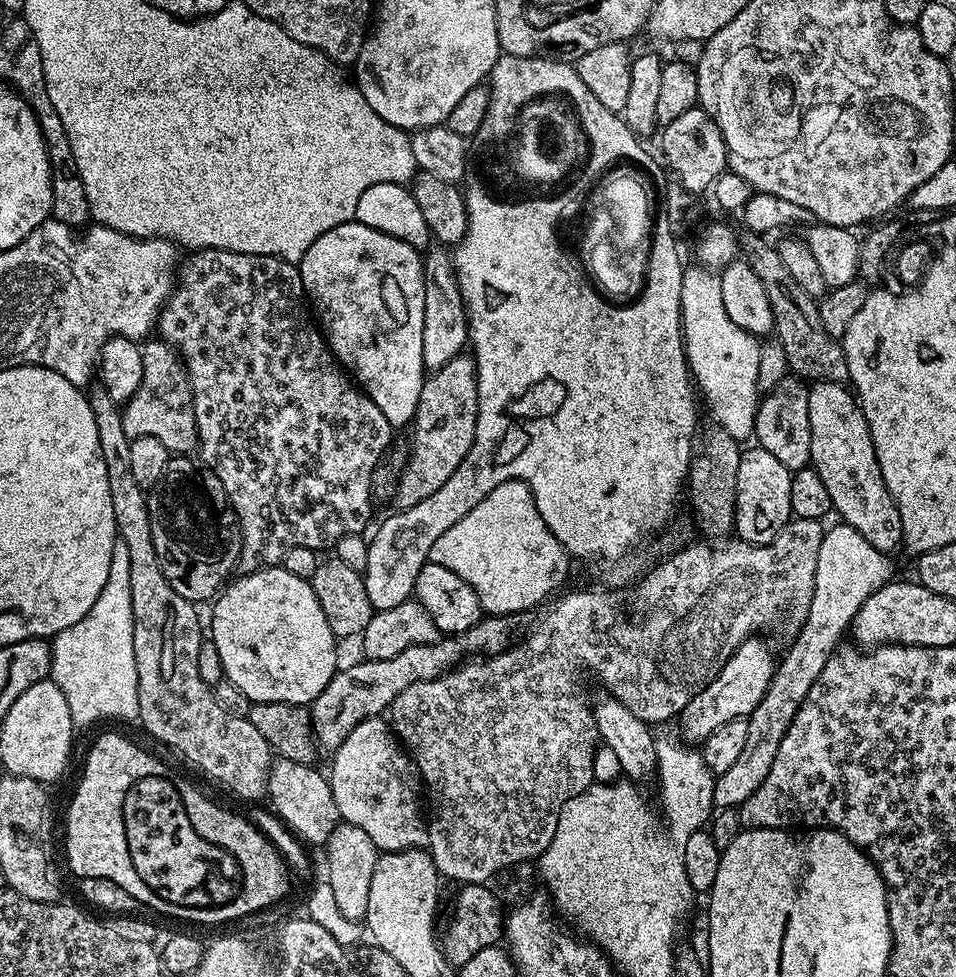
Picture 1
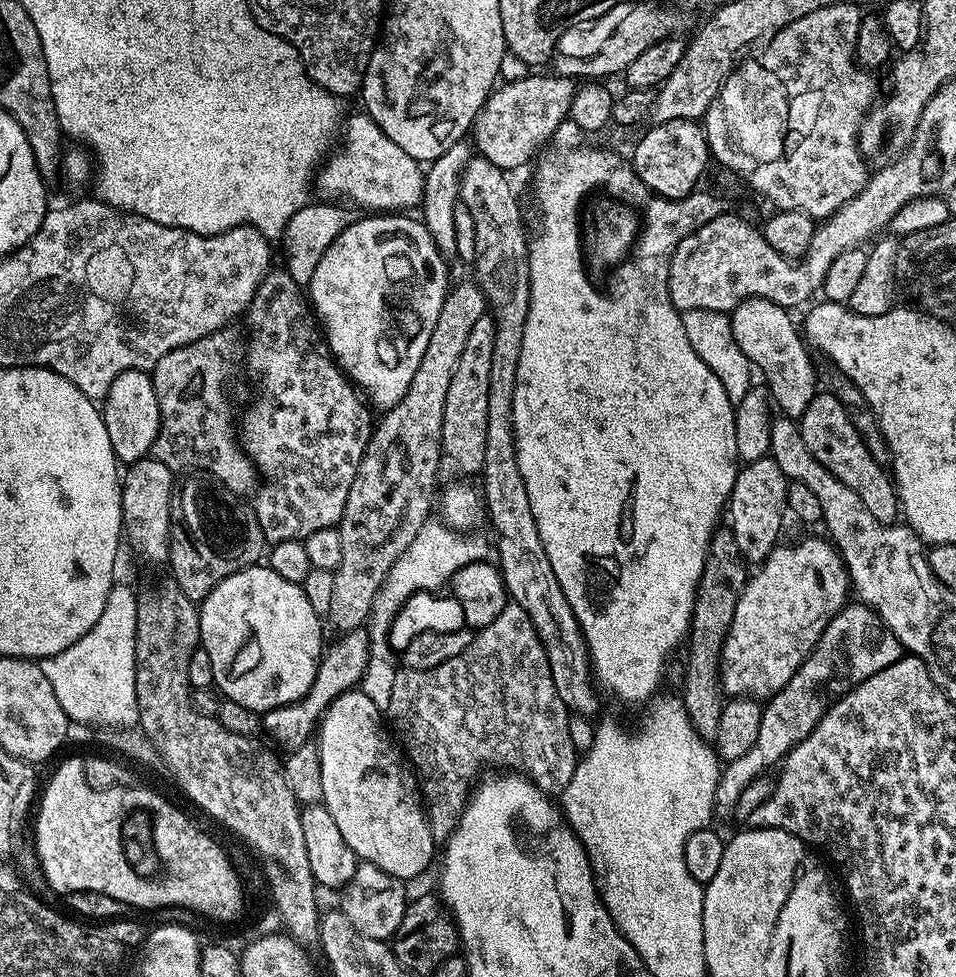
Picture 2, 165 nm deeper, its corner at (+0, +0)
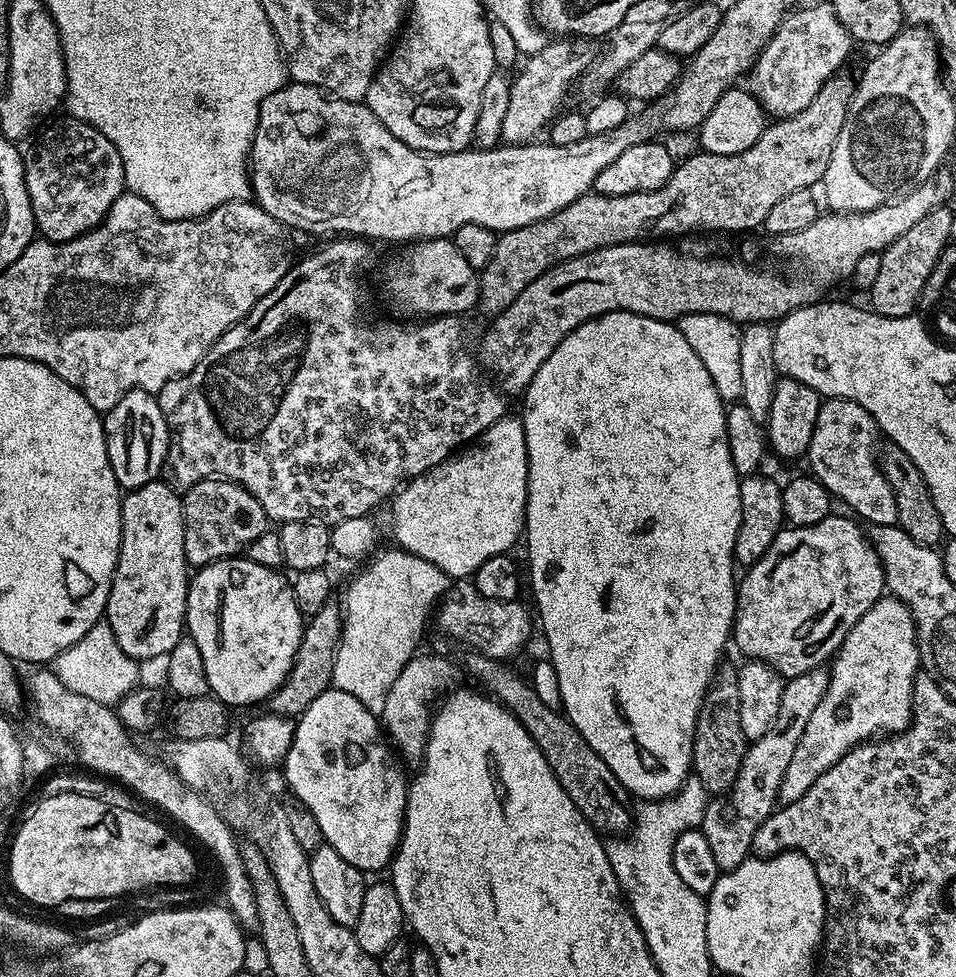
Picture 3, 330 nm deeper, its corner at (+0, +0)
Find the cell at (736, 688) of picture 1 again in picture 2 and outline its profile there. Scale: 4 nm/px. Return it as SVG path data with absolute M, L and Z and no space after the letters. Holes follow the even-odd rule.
M812 536L809 540L800 540L797 544L784 544L773 548L768 557L759 565L760 568L751 573L745 584L742 594L738 598L738 606L734 610L734 622L730 626L730 630L726 634L726 642L722 648L720 655L720 684L724 687L725 693L729 697L734 696L751 696L753 698L771 698L776 693L781 692L786 686L786 682L790 682L790 678L794 678L794 674L804 665L804 659L811 654L814 646L818 642L820 635L826 630L826 626L831 620L840 613L841 608L850 600L850 581L848 578L848 570L844 567L844 559L841 558L839 552L836 551L835 544L827 539Z

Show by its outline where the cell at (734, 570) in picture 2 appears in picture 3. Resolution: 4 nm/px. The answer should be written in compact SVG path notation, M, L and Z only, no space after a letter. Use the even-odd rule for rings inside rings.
M721 663L712 677L712 684L700 707L696 719L696 733L694 734L694 750L692 751L692 772L695 779L702 782L702 786L713 797L720 798L732 791L734 782L738 778L738 770L742 766L742 758L748 750L749 741L742 734L742 705L738 703L738 668L734 663Z

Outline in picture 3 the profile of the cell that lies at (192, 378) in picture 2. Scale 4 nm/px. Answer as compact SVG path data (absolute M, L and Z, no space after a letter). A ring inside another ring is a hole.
M332 238L329 244L324 244L317 250L313 256L308 256L305 260L297 259L288 272L278 282L278 286L274 286L274 290L270 290L270 294L263 296L259 302L252 307L250 314L246 314L246 318L242 318L233 324L230 330L226 330L226 334L222 334L222 338L218 338L214 342L214 346L210 346L210 350L204 355L201 360L194 366L194 370L190 370L186 374L182 374L178 378L174 378L170 382L166 382L166 386L162 386L162 390L158 393L160 409L168 423L168 453L164 459L164 470L162 479L165 484L176 489L177 492L183 494L187 492L190 486L194 486L203 480L211 480L219 478L221 480L233 480L235 484L241 484L244 489L250 494L254 494L254 498L258 498L258 502L262 502L262 510L266 510L269 521L279 522L280 524L289 524L290 522L298 522L299 520L314 520L318 524L333 525L342 522L346 518L358 518L359 516L368 516L371 513L371 508L376 508L384 499L387 501L405 482L412 479L414 476L423 476L425 472L429 472L435 464L441 464L443 460L447 460L457 450L463 449L465 446L473 443L476 437L481 436L490 426L494 426L494 422L505 419L504 400L506 401L505 393L501 392L499 387L488 384L483 384L482 381L476 380L476 364L478 368L478 360L468 349L468 344L464 341L464 328L459 324L459 319L456 316L437 316L435 318L424 318L419 322L408 322L412 324L399 324L396 320L384 320L380 324L380 332L376 328L371 328L368 325L368 320L364 317L364 308L360 305L360 295L364 292L364 284L360 279L364 276L364 271L372 264L372 252L369 241L364 238Z

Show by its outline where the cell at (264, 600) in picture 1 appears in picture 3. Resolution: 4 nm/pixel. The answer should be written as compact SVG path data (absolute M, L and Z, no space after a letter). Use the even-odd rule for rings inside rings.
M229 558L197 567L189 579L186 632L202 653L211 695L224 704L235 706L267 701L280 689L286 674L290 674L300 639L304 637L306 620L294 602L289 577L283 574L274 568L258 566L258 562L247 558Z

